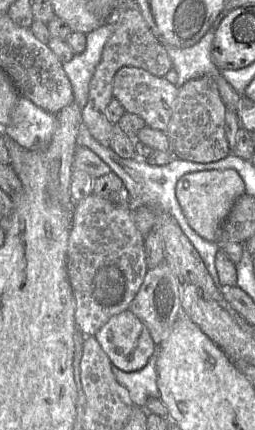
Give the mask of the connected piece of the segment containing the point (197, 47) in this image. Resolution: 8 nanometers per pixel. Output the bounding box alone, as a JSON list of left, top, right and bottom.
[164,21,220,89]

